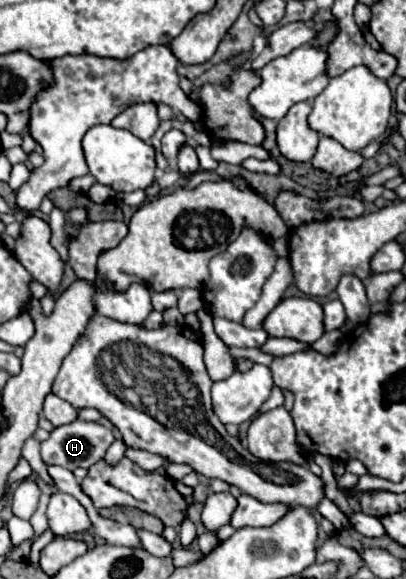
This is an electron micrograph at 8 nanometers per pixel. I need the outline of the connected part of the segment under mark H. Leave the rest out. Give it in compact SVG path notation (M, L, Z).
M81 418L73 420L71 424L65 426L57 426L51 436L41 442L41 458L47 460L47 464L59 464L67 470L75 470L75 468L89 468L91 464L99 462L105 456L105 450L113 444L113 432L109 428L105 428L99 422L85 422Z

